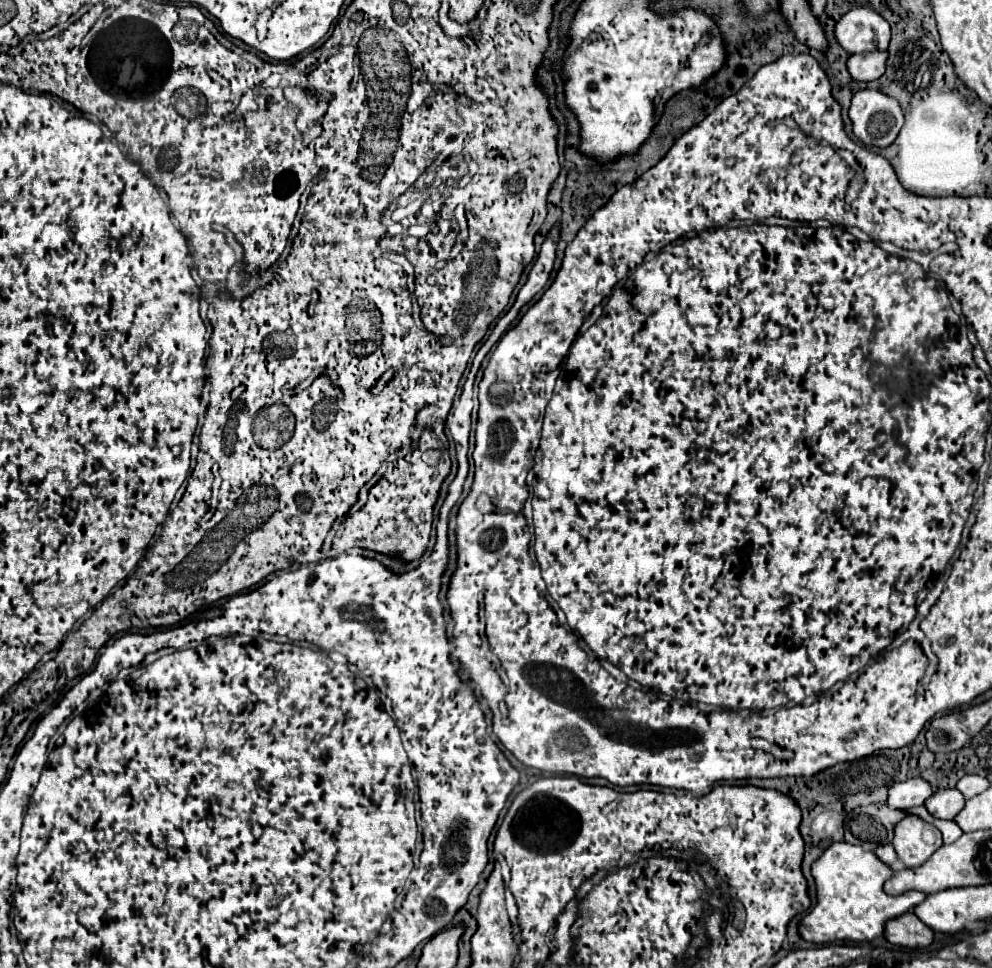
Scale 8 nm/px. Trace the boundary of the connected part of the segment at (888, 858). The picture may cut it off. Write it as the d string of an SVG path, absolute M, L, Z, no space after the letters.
M891 843L877 847L877 849L875 849L875 855L877 855L883 863L887 863L887 865L895 865L895 863L897 863L897 853L895 853L895 849L893 849Z

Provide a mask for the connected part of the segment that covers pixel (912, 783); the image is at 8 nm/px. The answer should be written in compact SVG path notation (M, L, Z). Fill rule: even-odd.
M923 777L907 779L903 783L895 783L889 787L887 803L895 809L915 809L925 805L927 797L931 797L933 791L933 785Z

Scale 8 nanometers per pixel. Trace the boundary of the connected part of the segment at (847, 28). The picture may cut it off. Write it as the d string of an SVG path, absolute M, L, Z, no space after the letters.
M859 7L845 13L833 27L837 43L849 53L869 53L875 49L887 49L889 23L873 9Z

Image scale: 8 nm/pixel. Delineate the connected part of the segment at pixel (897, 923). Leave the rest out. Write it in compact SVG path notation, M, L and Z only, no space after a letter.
M905 913L903 917L895 917L891 921L887 921L885 925L885 939L893 945L899 945L899 947L911 947L911 949L917 949L917 947L927 947L933 943L933 931L919 921L919 917L915 917L915 913Z

